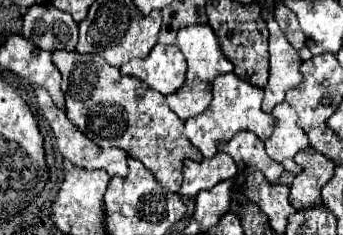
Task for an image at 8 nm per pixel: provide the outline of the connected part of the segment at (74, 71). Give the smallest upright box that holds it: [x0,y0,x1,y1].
[52,51,200,193]

